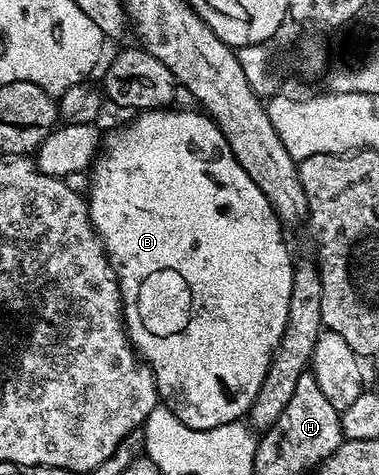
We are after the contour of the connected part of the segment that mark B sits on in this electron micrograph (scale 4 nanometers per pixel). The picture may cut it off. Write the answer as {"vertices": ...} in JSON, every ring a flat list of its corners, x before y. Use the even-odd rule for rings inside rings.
{"vertices":[[171,106,139,111,131,124,116,129,107,140,105,137,104,151,95,159,89,173,90,221,94,232,102,239,102,247,118,279,126,334,135,352,154,371,161,403,177,420,184,422,184,426,192,430,212,430,221,424,241,421,249,413,256,394,260,394,260,386,268,374,274,353,282,347,282,335,288,322,288,302,292,298,295,261,290,260,290,248,282,237,282,221,274,213,268,198,264,198,260,186,256,186,256,182,244,174,244,166,236,162,222,131,201,111,177,112,176,109]]}

